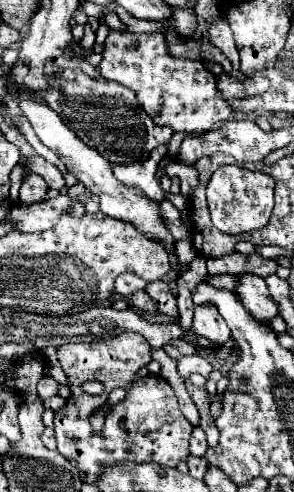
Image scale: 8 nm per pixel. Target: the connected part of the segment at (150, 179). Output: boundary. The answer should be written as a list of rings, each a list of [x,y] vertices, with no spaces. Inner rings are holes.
[[[160,146],[146,160],[138,160],[132,164],[112,164],[112,170],[114,170],[116,178],[120,178],[120,182],[124,182],[128,186],[142,188],[142,192],[148,198],[152,198],[156,202],[166,200],[166,192],[162,190],[162,184],[156,178],[158,164],[164,158],[166,150],[168,150],[166,146]]]

